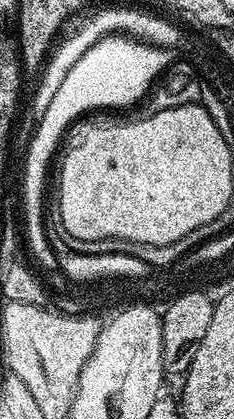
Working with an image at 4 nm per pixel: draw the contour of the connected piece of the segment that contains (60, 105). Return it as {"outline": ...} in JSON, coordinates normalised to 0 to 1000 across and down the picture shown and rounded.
{"outline":[[[530,81],[444,86],[436,95],[406,98],[350,129],[338,148],[321,148],[321,158],[286,167],[286,186],[252,196],[235,234],[218,234],[201,263],[171,270],[167,289],[154,289],[150,305],[175,315],[175,325],[141,325],[158,332],[158,344],[124,334],[120,346],[141,351],[158,372],[192,372],[209,353],[244,363],[248,351],[226,346],[226,337],[265,341],[274,315],[325,277],[397,267],[410,258],[534,258],[547,248],[581,251],[615,239],[667,200],[675,181],[744,150],[748,134],[722,124],[735,122],[718,112]]]}

